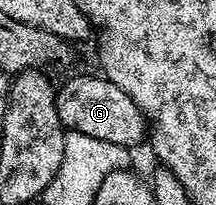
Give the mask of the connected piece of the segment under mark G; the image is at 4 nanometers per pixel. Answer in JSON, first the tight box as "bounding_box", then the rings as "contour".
{"bounding_box":[57,76,148,148],"contour":[[[76,76],[60,84],[57,94],[57,114],[63,127],[87,134],[100,141],[112,142],[125,148],[145,141],[148,134],[148,121],[130,95],[125,94],[115,83],[105,77]]]}

